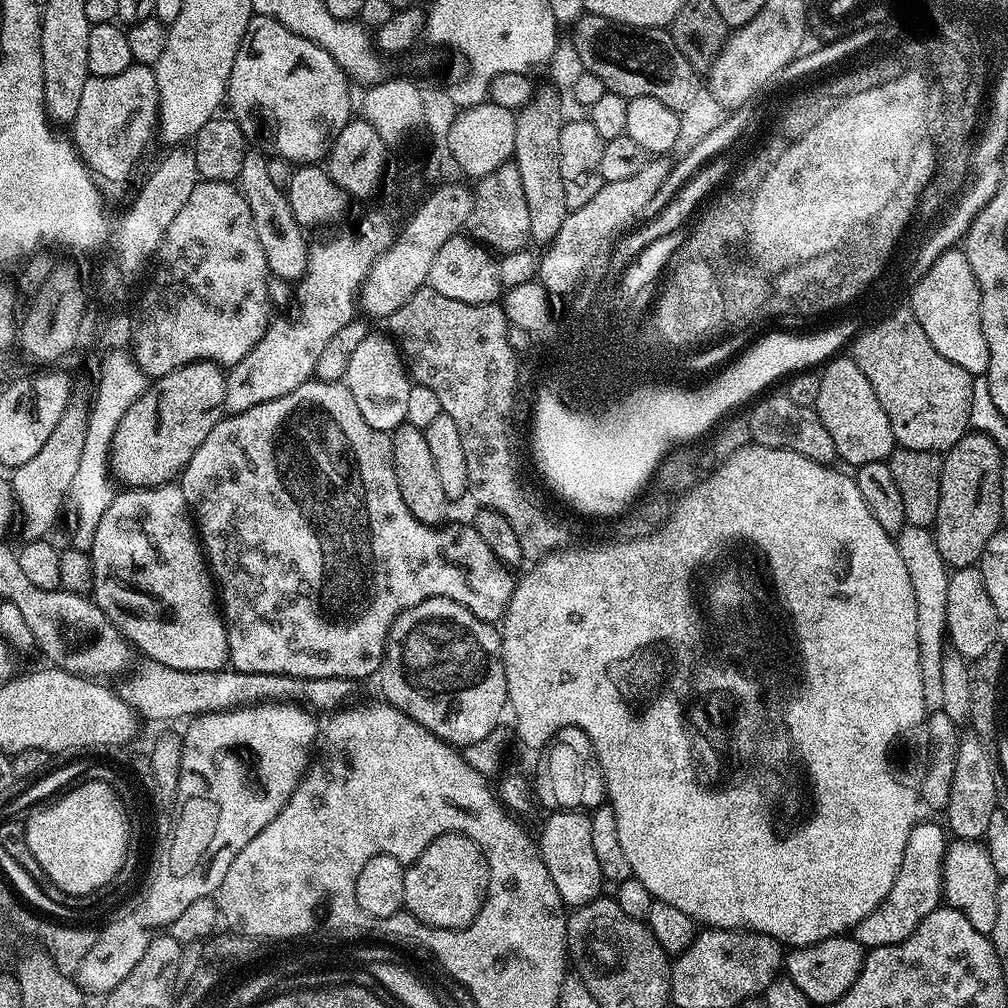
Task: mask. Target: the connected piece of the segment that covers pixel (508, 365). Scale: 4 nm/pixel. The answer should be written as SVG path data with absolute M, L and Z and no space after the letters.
M423 287L417 290L410 298L410 302L403 304L398 310L394 310L392 316L387 317L387 331L396 342L400 355L403 356L409 377L415 383L427 386L434 390L434 394L442 401L442 410L445 416L454 418L454 426L458 426L458 434L462 434L462 450L466 454L466 470L468 471L468 496L476 499L479 507L498 510L506 522L512 521L512 470L522 470L514 466L522 466L521 457L518 450L511 445L510 435L508 435L508 414L510 410L517 410L518 399L516 400L516 360L518 354L511 348L508 341L508 329L510 327L503 307L499 303L494 304L471 304L470 302L454 302L454 298L446 298L446 294L438 294L438 290L430 287Z

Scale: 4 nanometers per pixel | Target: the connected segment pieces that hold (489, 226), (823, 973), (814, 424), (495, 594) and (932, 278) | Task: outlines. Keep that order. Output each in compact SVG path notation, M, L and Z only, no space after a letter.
M509 162L498 166L490 174L479 177L477 184L480 185L472 192L472 213L468 215L466 225L471 239L487 246L496 254L513 252L525 247L530 240L530 210L526 210L522 178L515 163Z
M841 934L826 938L817 944L809 944L807 948L791 949L783 957L782 968L786 976L798 986L799 990L802 990L808 1001L816 1006L818 1004L826 1006L842 998L842 994L846 994L846 990L854 986L864 965L865 955L866 950L857 940L851 935Z
M786 394L767 396L760 398L765 400L757 399L751 405L752 413L746 417L751 443L778 450L790 450L794 454L802 454L802 458L810 458L819 464L831 465L837 459L834 438L830 438L830 430L822 426L815 408L797 406L796 403L790 402Z
M310 379L302 386L298 386L294 390L290 390L290 394L282 394L282 398L274 398L270 402L262 402L258 406L254 406L245 412L237 412L235 414L225 415L214 426L214 430L210 430L210 434L206 434L206 442L202 442L202 446L198 446L198 450L194 450L194 458L190 458L190 462L184 471L178 477L178 483L186 502L194 509L194 520L198 525L198 536L202 541L202 547L207 563L210 565L210 571L214 577L215 583L219 585L218 600L222 605L222 615L224 625L228 628L228 664L238 672L265 672L266 674L282 674L283 676L301 676L302 678L342 678L359 682L367 676L375 677L380 671L380 664L384 660L384 644L388 641L388 628L396 621L396 615L404 612L410 606L418 606L418 602L422 602L426 598L434 598L435 596L449 596L454 602L465 604L468 609L478 618L489 622L503 621L504 612L508 608L510 598L516 589L516 580L511 576L509 565L503 564L494 554L494 550L490 550L490 546L486 546L486 542L482 542L482 534L478 534L478 530L471 523L468 524L452 524L445 523L443 526L433 526L418 522L418 518L414 518L414 514L410 514L410 510L406 510L406 502L402 502L402 490L398 488L398 478L396 471L390 466L390 453L392 451L392 437L389 433L374 430L374 426L370 426L370 422L366 422L366 418L362 418L362 410L358 410L358 402L354 402L354 394L350 394L347 384L343 382L326 382L325 380Z
M959 247L950 248L937 258L910 291L910 303L922 330L926 330L926 338L934 342L934 350L938 350L942 358L950 358L954 366L962 366L973 378L987 373L990 350L982 334L980 291L974 270L970 270L970 258L966 258Z

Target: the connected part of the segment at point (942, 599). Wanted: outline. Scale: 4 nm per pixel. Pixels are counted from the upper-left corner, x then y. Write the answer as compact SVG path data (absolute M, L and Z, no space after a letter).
M913 524L900 529L894 539L898 554L910 573L910 582L914 586L914 602L918 606L918 658L922 670L922 698L928 712L938 712L942 706L942 658L946 647L946 586L950 569L944 563L942 554L938 554L936 537L927 528Z

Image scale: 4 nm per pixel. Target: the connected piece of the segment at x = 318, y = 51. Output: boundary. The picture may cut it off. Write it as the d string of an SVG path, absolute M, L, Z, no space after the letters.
M253 15L252 21L246 26L242 46L238 46L234 70L230 70L226 104L232 107L231 119L239 124L249 141L261 140L265 144L263 147L273 157L290 160L293 165L312 166L327 157L338 134L342 134L348 121L353 119L354 100L352 104L348 84L349 77L345 76L338 62L334 62L334 58L322 50L322 46L286 30L286 26L274 18Z

